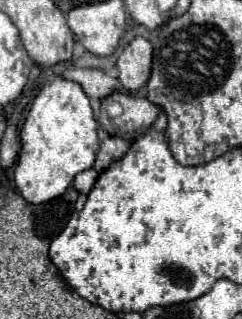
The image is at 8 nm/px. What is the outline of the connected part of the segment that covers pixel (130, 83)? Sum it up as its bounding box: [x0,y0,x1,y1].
[116,36,152,92]

